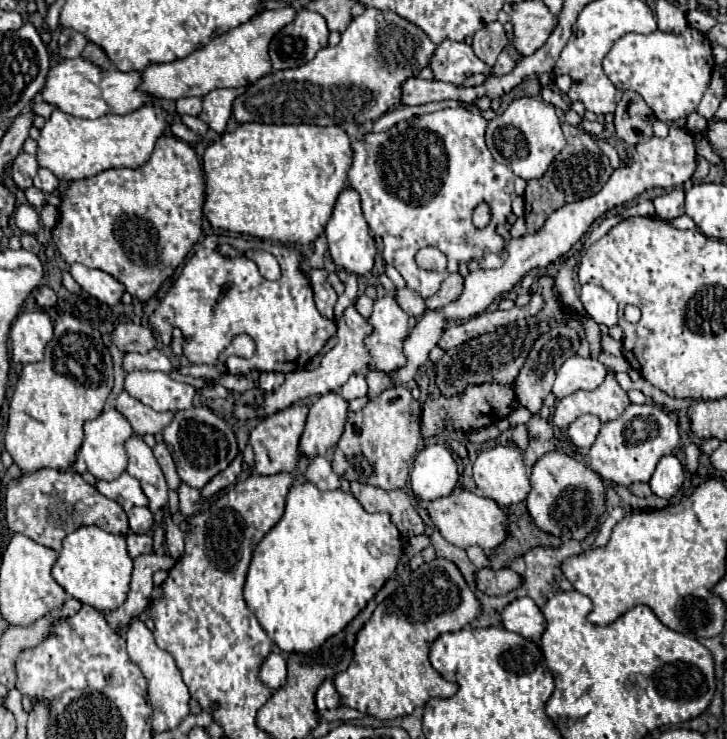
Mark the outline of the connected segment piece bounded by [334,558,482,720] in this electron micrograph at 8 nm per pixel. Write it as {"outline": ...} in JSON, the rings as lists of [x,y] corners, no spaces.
{"outline":[[[434,558],[422,564],[376,606],[368,624],[358,632],[350,668],[334,678],[342,704],[380,720],[392,720],[412,714],[416,706],[424,706],[430,698],[454,696],[458,684],[434,672],[428,660],[430,646],[440,634],[458,632],[478,616],[482,616],[480,602],[454,562]]]}

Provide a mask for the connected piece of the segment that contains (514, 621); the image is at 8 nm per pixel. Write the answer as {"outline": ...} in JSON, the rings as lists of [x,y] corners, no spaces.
{"outline":[[[518,598],[510,602],[502,612],[502,624],[510,632],[518,632],[524,638],[538,642],[546,630],[542,610],[530,598]]]}

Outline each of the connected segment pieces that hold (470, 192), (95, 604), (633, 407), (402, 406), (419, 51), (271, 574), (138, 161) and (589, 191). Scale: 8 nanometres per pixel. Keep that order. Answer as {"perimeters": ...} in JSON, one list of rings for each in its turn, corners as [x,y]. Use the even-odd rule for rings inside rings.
{"perimeters":[[[[444,108],[404,120],[388,132],[370,132],[352,144],[354,162],[348,172],[348,184],[360,194],[362,212],[370,226],[370,233],[379,245],[385,263],[394,266],[406,280],[406,286],[422,298],[430,298],[446,276],[458,272],[462,262],[480,262],[486,252],[494,252],[498,256],[504,252],[506,244],[504,238],[496,234],[496,226],[504,224],[512,214],[510,204],[514,196],[514,172],[492,158],[484,144],[486,126],[488,120],[478,112],[474,114],[464,108]],[[482,202],[490,206],[492,218],[490,224],[480,230],[472,224],[472,210]],[[424,246],[434,246],[448,256],[448,272],[426,272],[416,268],[414,254]]],[[[82,526],[64,538],[64,548],[52,568],[52,576],[70,596],[102,612],[124,604],[130,590],[132,566],[124,534],[116,536],[98,526]]],[[[630,404],[624,414],[612,422],[602,424],[596,442],[584,452],[584,462],[602,476],[604,482],[630,486],[632,482],[648,482],[658,460],[678,446],[676,420],[658,406]]],[[[406,386],[384,390],[378,398],[370,400],[362,410],[348,412],[346,430],[332,454],[334,472],[338,472],[338,476],[346,478],[348,482],[356,480],[356,482],[370,484],[370,486],[376,486],[382,490],[404,488],[410,468],[412,468],[412,462],[414,462],[414,456],[416,456],[418,442],[420,442],[420,416],[422,416],[420,404],[410,396],[410,390]]],[[[366,8],[360,16],[354,16],[350,26],[344,30],[340,44],[322,48],[310,64],[302,68],[278,70],[262,76],[246,88],[232,104],[232,116],[238,124],[260,122],[260,124],[318,124],[318,126],[342,126],[346,122],[364,124],[366,120],[378,120],[382,114],[400,104],[402,84],[408,78],[420,74],[422,68],[430,66],[430,56],[436,44],[414,24],[402,20],[394,12],[382,12],[378,8]]],[[[304,482],[304,484],[296,484],[290,488],[288,496],[286,496],[286,510],[284,516],[280,518],[280,522],[262,538],[262,542],[256,546],[254,554],[252,554],[252,562],[248,568],[248,576],[246,576],[246,584],[244,584],[244,600],[246,606],[254,612],[256,620],[260,622],[260,626],[266,630],[268,638],[282,648],[284,652],[312,652],[316,648],[320,648],[330,636],[336,636],[340,630],[346,628],[346,624],[368,604],[370,598],[374,598],[374,594],[384,586],[384,582],[388,578],[392,578],[396,564],[398,564],[398,556],[400,556],[400,532],[398,528],[392,524],[388,514],[368,514],[366,510],[362,510],[360,502],[350,494],[350,492],[342,492],[342,490],[332,490],[332,492],[320,492],[314,484]]],[[[146,104],[126,116],[108,114],[96,120],[76,118],[62,110],[54,110],[40,132],[36,160],[40,168],[50,170],[62,182],[84,180],[108,168],[138,168],[150,158],[154,144],[162,136],[164,128],[166,112],[152,104]]],[[[562,124],[564,136],[568,140],[566,148],[556,156],[556,160],[550,164],[548,172],[538,178],[538,180],[530,180],[526,186],[526,194],[524,194],[524,204],[526,204],[526,228],[528,232],[538,232],[542,228],[542,224],[546,222],[546,216],[550,216],[550,212],[556,212],[558,208],[562,208],[568,202],[576,202],[582,198],[590,198],[596,192],[600,192],[600,188],[608,182],[610,174],[614,172],[614,168],[610,166],[610,160],[600,152],[600,148],[596,146],[594,138],[570,124]]]]}

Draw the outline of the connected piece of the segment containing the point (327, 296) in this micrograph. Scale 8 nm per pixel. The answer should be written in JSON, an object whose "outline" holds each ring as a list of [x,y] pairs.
{"outline":[[[302,262],[302,270],[312,274],[312,288],[314,288],[314,302],[318,312],[322,312],[322,316],[326,316],[328,320],[334,320],[334,304],[336,304],[336,292],[332,290],[332,286],[326,282],[328,272],[322,270],[312,270],[308,266],[308,262]]]}

